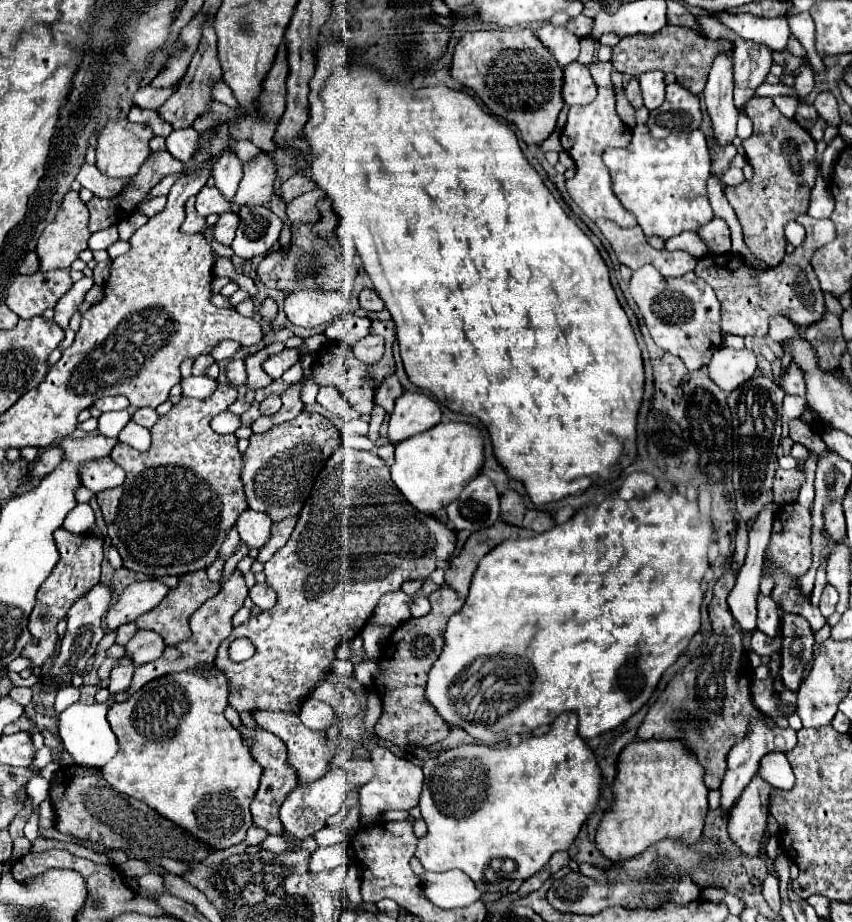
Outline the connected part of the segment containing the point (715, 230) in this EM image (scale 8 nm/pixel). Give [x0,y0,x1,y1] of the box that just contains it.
[697,218,731,254]

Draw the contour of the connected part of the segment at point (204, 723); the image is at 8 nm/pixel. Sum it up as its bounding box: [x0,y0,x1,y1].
[101,664,261,850]

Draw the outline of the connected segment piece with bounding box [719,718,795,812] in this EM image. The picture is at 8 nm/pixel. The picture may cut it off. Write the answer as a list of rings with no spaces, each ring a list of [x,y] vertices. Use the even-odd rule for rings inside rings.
[[[751,718],[749,724],[749,732],[743,740],[739,740],[727,754],[727,772],[721,784],[721,806],[725,808],[725,812],[731,810],[731,806],[735,804],[735,800],[739,798],[739,794],[743,792],[743,788],[749,784],[749,780],[753,778],[753,774],[759,770],[759,762],[765,754],[769,752],[789,752],[795,746],[795,730],[793,728],[769,728],[765,718]]]

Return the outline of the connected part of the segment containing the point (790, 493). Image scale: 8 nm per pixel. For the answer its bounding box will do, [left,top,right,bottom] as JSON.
[773,470,805,504]

